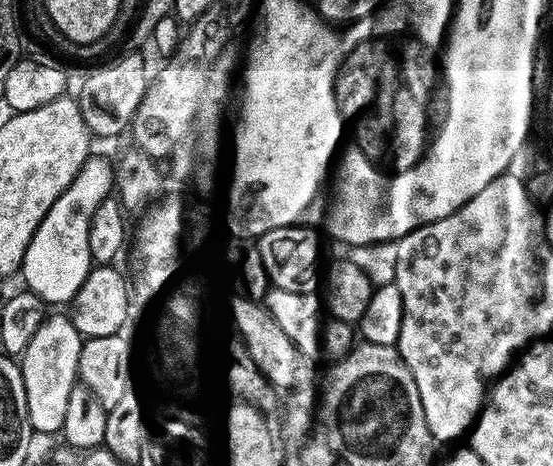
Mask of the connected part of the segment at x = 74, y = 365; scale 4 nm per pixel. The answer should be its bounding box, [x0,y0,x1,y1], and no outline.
[21,315,84,433]

